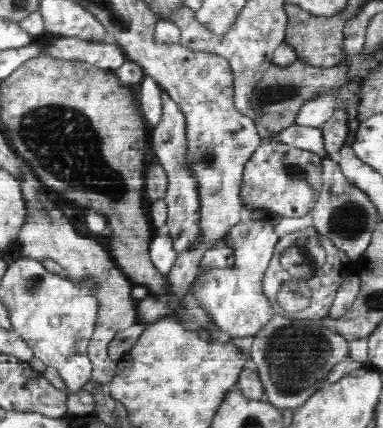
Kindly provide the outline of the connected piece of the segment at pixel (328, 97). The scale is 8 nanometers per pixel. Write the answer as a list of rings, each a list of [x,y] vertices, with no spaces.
[[[326,90],[318,98],[312,98],[308,102],[304,102],[300,106],[300,110],[298,110],[295,124],[321,128],[323,124],[330,120],[330,116],[334,114],[337,96],[338,90]]]

